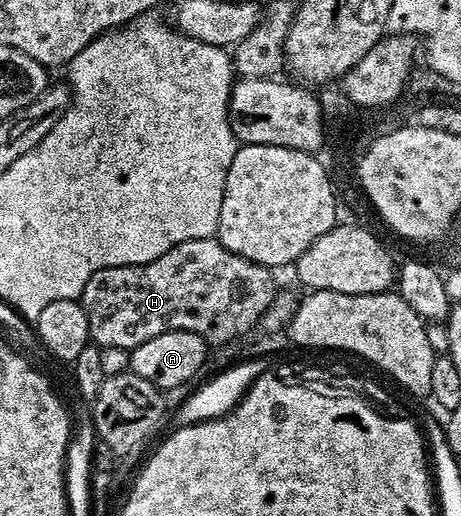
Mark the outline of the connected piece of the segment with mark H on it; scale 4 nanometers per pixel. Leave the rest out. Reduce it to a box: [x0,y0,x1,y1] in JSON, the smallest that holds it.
[78,237,278,351]

